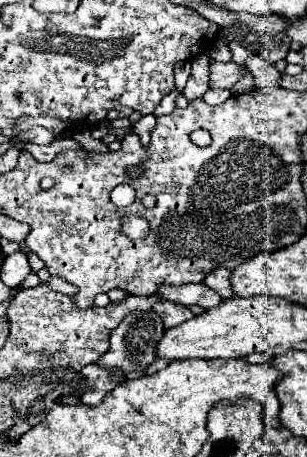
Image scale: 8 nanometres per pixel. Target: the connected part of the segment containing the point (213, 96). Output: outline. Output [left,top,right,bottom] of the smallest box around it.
[205,88,232,104]

